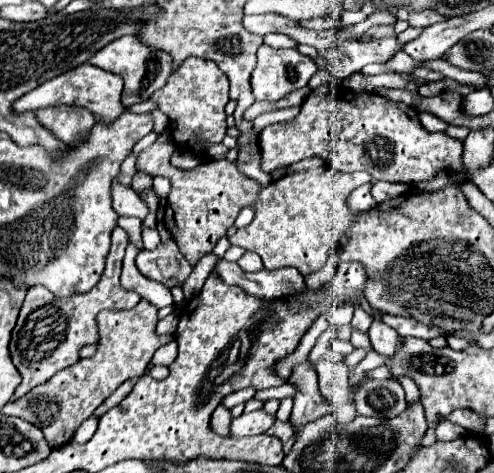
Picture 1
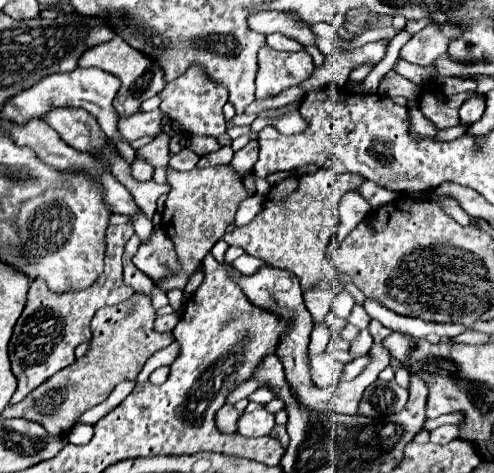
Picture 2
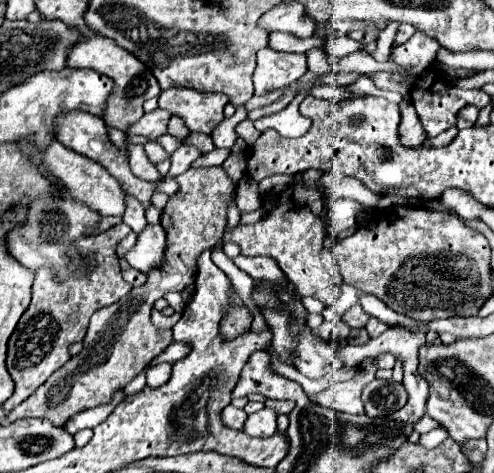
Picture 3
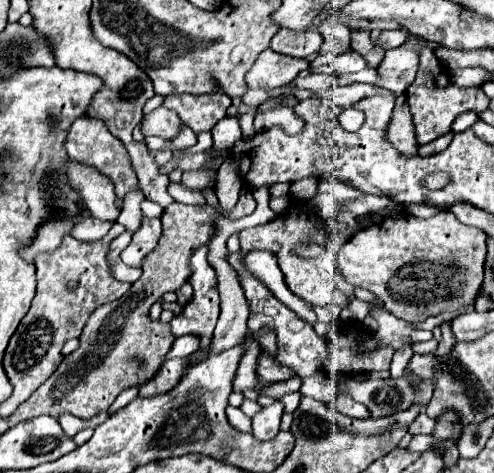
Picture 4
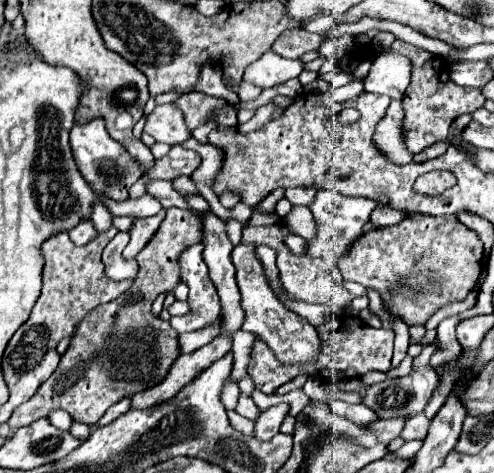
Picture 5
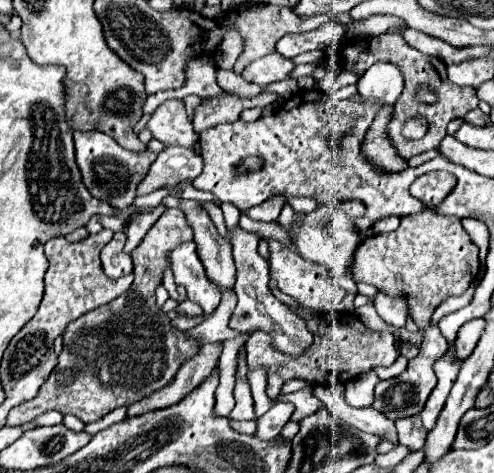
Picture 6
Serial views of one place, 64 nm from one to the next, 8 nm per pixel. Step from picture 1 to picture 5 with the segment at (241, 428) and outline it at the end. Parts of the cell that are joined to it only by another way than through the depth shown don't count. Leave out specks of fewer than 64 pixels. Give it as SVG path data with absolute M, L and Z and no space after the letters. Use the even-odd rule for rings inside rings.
M276 404L276 406L264 410L254 420L254 438L272 440L280 432L280 424L286 414L288 414L288 404Z

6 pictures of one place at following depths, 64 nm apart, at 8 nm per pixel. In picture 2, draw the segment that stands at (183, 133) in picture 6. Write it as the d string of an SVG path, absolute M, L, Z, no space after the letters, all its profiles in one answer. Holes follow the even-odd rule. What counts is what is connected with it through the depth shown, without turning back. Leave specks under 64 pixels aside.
M160 110L122 116L118 120L118 132L120 132L122 140L126 140L128 144L142 138L142 136L156 136L162 132L160 130L160 118L162 118Z

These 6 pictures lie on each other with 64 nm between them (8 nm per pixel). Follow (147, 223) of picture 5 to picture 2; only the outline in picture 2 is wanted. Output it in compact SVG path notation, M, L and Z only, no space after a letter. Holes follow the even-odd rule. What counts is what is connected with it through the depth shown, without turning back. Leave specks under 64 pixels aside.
M154 228L150 244L140 244L136 256L132 258L134 266L140 268L152 280L164 280L170 272L178 272L174 266L174 246L162 228Z

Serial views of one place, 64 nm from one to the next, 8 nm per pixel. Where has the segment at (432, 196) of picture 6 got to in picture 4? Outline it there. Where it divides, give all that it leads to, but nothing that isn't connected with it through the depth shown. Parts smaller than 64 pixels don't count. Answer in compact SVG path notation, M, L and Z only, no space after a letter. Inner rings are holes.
M433 172L424 179L425 187L432 187L433 190L441 189L448 184L450 177L444 172Z

